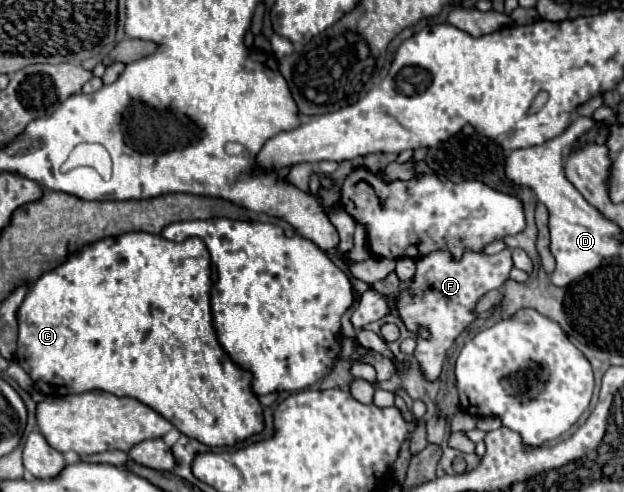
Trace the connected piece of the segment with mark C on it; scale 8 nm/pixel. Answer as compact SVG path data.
M129 232L121 236L111 236L97 240L93 244L83 246L77 252L71 252L63 264L57 268L43 272L25 294L21 306L17 308L17 330L19 330L19 344L17 344L17 362L21 368L31 376L33 386L37 392L45 396L65 396L65 394L81 394L87 390L105 390L115 396L129 396L137 398L139 402L147 404L163 418L167 418L179 432L189 438L203 442L205 446L233 446L239 440L249 438L263 430L263 410L257 396L251 392L251 374L241 370L231 362L227 352L219 346L217 334L211 324L211 306L209 306L209 292L211 292L211 256L205 248L203 240L197 236L187 238L183 242L165 240L161 234L149 232Z

